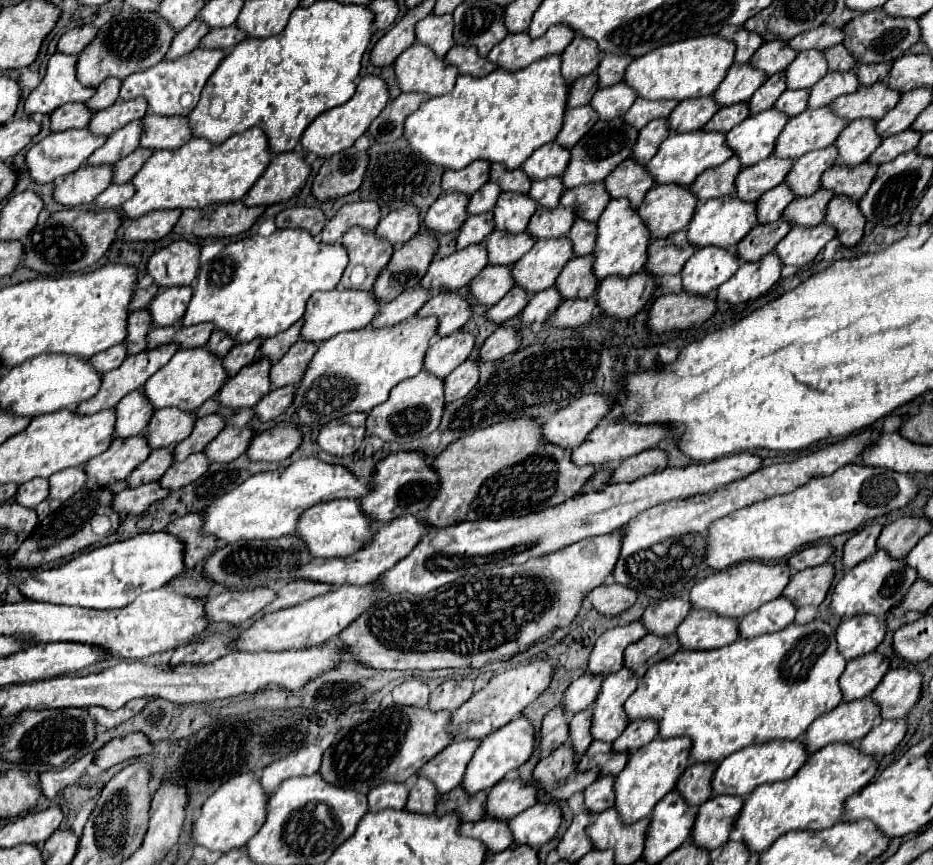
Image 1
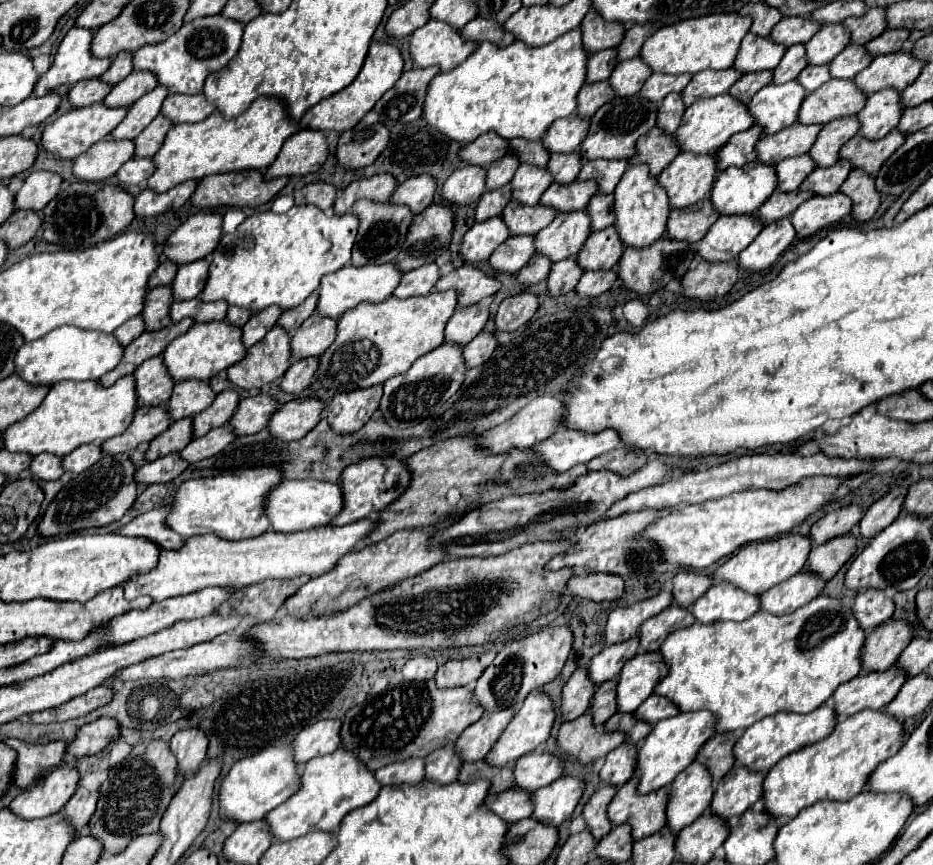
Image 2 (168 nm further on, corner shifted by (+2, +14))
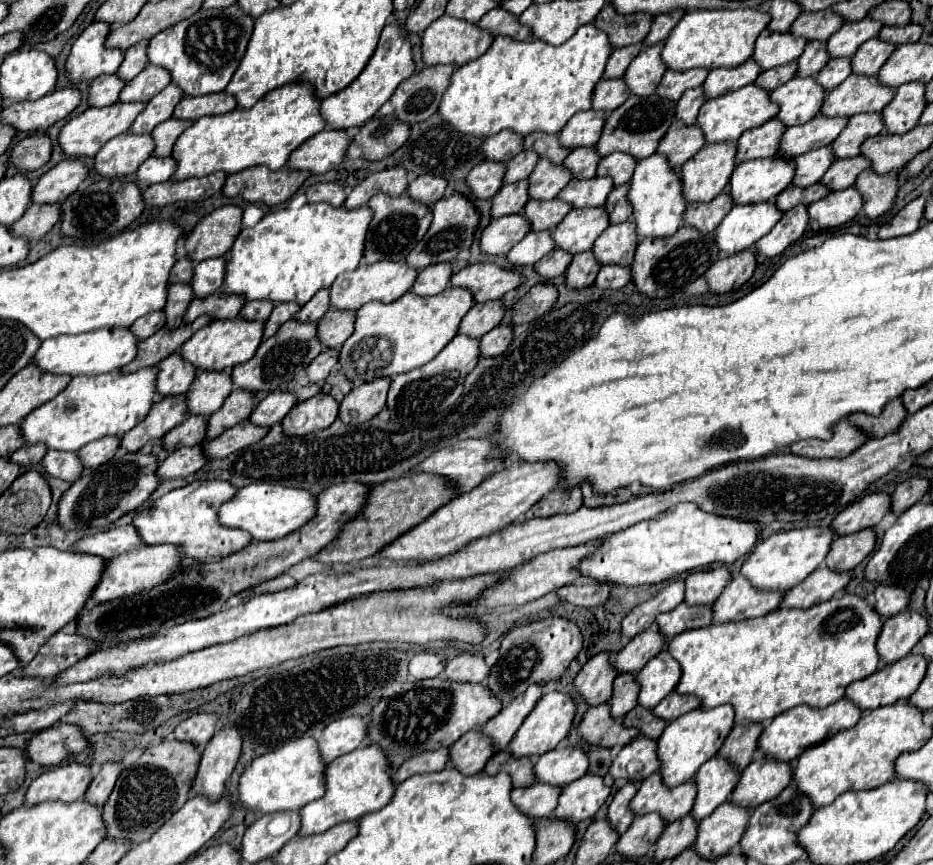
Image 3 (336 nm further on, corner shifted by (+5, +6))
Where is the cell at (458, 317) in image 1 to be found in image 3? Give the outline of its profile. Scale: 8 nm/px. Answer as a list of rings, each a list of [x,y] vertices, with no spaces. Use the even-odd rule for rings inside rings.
[[[494,262],[470,264],[452,276],[452,286],[470,288],[476,302],[500,300],[508,290],[522,284],[522,274],[514,268],[502,268]]]

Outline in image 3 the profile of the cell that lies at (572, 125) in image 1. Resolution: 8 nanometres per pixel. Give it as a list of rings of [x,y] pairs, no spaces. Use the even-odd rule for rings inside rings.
[[[602,78],[596,86],[592,108],[612,112],[612,110],[616,110],[616,106],[624,104],[628,100],[628,96],[630,96],[630,88],[626,86],[626,82],[622,78],[616,78],[616,80]]]

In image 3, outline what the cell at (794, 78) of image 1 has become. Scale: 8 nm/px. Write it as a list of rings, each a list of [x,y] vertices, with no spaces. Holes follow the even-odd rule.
[[[866,16],[860,22],[846,22],[842,26],[842,30],[838,30],[836,34],[830,36],[828,40],[828,54],[832,58],[840,58],[840,56],[852,56],[856,54],[856,50],[870,38],[876,38],[882,30],[882,22],[874,20],[870,16]]]

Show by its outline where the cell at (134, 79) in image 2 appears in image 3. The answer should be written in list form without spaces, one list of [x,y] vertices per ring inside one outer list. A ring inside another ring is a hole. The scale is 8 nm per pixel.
[[[148,64],[136,78],[132,78],[120,94],[120,102],[148,102],[154,98],[162,88],[172,82],[172,76],[166,68]]]

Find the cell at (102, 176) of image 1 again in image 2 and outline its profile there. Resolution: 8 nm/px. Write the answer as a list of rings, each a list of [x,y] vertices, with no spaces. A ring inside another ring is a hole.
[[[101,140],[73,160],[73,174],[85,182],[103,182],[133,158],[133,148],[131,140]]]

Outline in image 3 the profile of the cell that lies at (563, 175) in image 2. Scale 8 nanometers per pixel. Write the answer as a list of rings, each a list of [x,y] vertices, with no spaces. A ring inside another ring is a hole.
[[[582,146],[570,152],[570,156],[564,160],[564,166],[574,174],[574,178],[592,178],[596,176],[600,160],[602,156],[598,154],[596,146]]]

